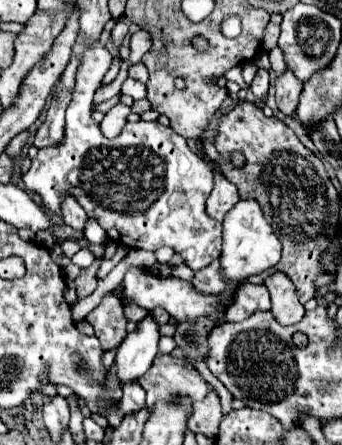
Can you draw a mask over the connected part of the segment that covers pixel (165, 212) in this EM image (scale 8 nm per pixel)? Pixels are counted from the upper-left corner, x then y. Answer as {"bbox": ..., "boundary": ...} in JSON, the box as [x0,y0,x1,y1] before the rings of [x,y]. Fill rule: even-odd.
{"bbox":[24,40,222,272],"boundary":[[[100,40],[86,46],[82,52],[82,60],[76,72],[76,86],[72,92],[72,102],[66,110],[66,136],[64,142],[50,148],[40,148],[38,156],[32,160],[30,170],[24,174],[24,184],[28,192],[36,192],[44,206],[52,212],[60,212],[60,202],[66,192],[70,192],[86,210],[90,218],[96,218],[100,226],[106,230],[112,242],[142,248],[142,250],[158,250],[158,246],[172,246],[176,254],[182,256],[184,264],[194,272],[206,268],[212,260],[218,258],[222,250],[222,224],[212,220],[204,206],[206,198],[212,190],[212,168],[198,158],[186,144],[186,138],[178,136],[170,126],[162,126],[160,122],[136,122],[126,124],[116,138],[106,138],[100,130],[100,124],[92,120],[92,102],[95,91],[100,86],[104,74],[112,64],[112,56],[104,48]],[[114,206],[148,206],[140,212],[118,212]]]}

